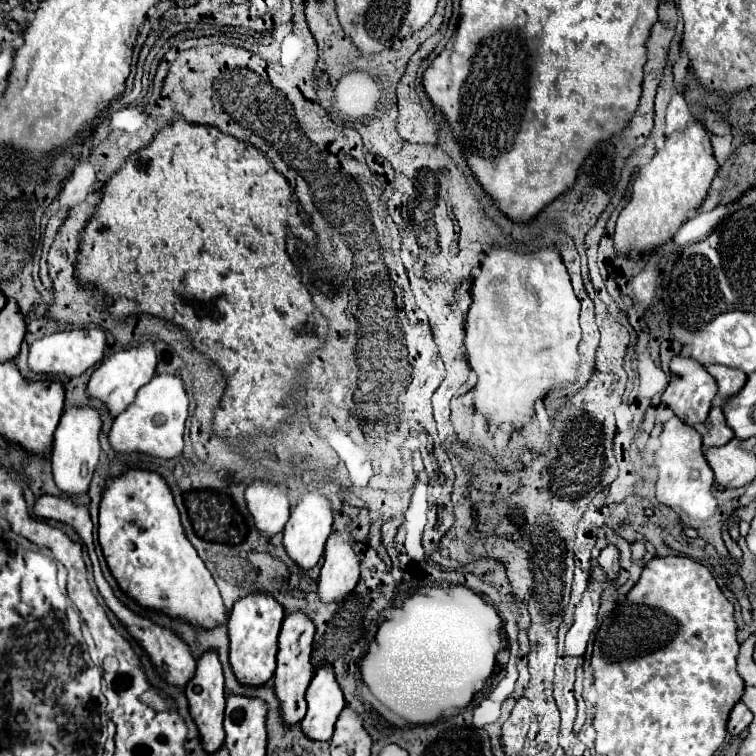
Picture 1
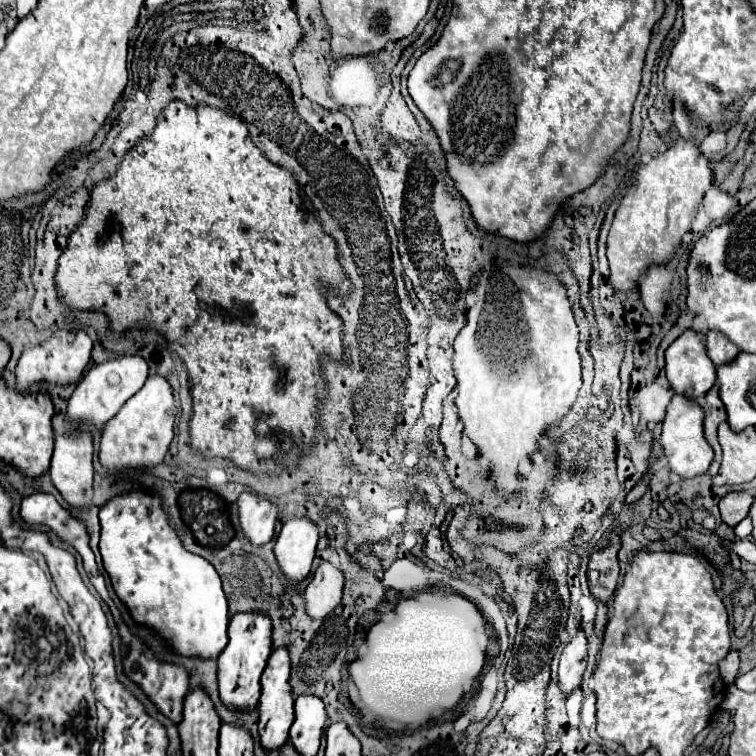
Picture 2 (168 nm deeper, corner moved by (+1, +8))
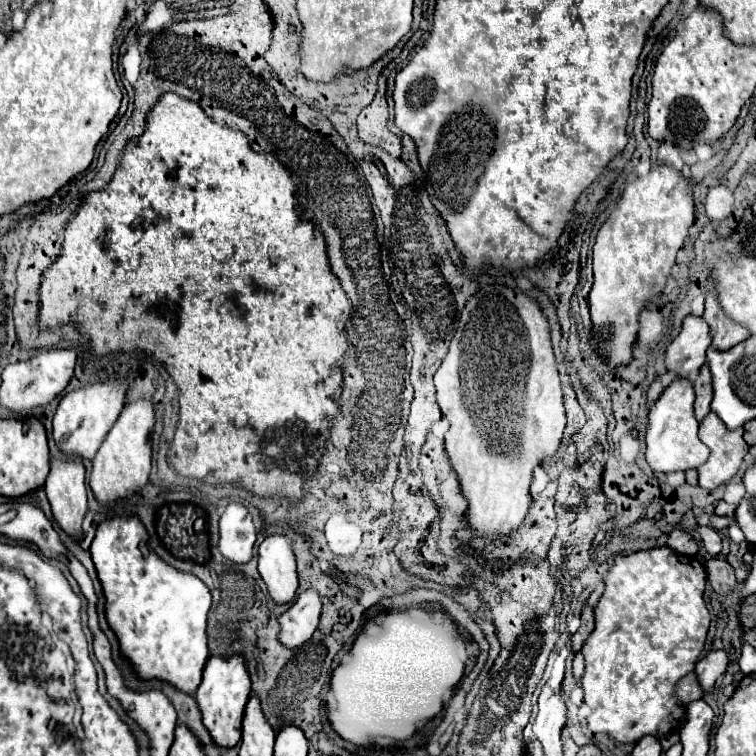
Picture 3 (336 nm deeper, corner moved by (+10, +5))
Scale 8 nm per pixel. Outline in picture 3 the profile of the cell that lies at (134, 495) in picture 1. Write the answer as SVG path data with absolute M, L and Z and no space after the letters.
M136 515L110 517L102 521L90 545L90 555L106 595L106 619L118 635L122 653L132 661L134 671L142 679L162 679L176 685L180 691L194 693L202 681L204 665L210 657L208 649L208 611L212 607L212 595L206 583L188 571L170 567L148 545L148 533Z

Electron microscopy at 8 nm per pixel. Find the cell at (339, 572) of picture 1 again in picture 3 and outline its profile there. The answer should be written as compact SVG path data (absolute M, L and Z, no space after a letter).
M302 591L292 607L280 615L280 639L286 647L298 647L306 643L318 627L322 613L322 599L318 591Z

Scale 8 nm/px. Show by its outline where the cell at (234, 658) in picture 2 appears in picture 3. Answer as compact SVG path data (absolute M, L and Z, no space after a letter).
M212 655L208 659L206 671L202 673L202 683L196 691L196 699L202 711L202 721L218 745L232 747L234 743L238 743L242 733L244 707L248 703L250 691L252 691L252 681L244 655L230 655L230 657Z

